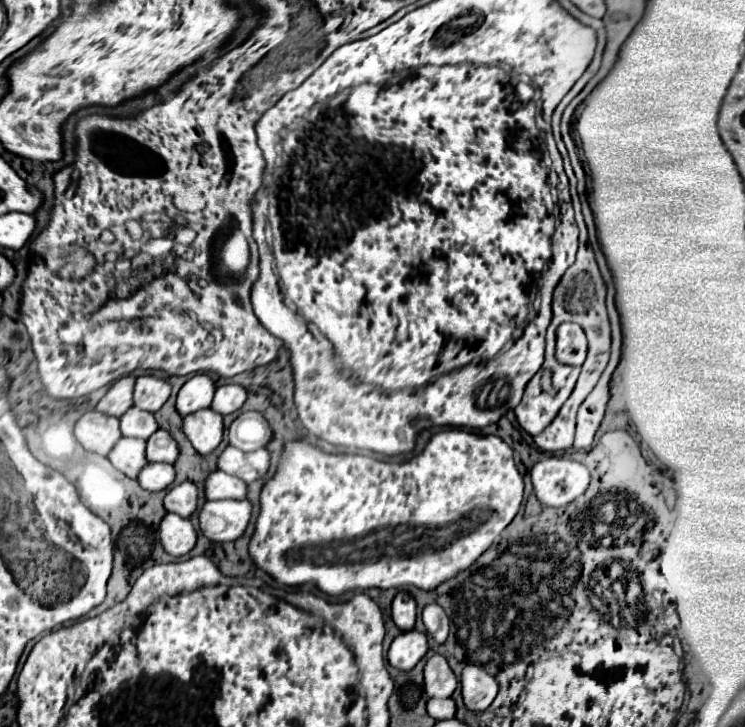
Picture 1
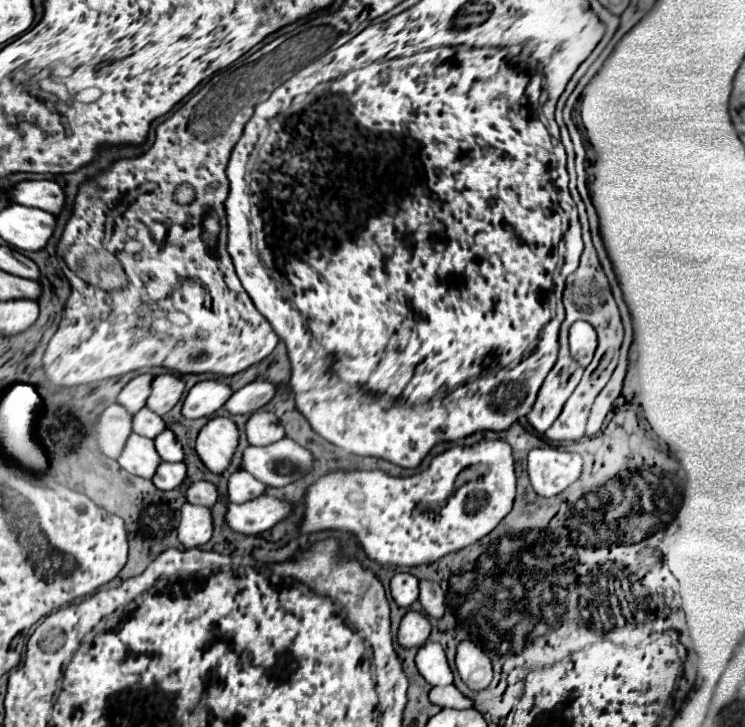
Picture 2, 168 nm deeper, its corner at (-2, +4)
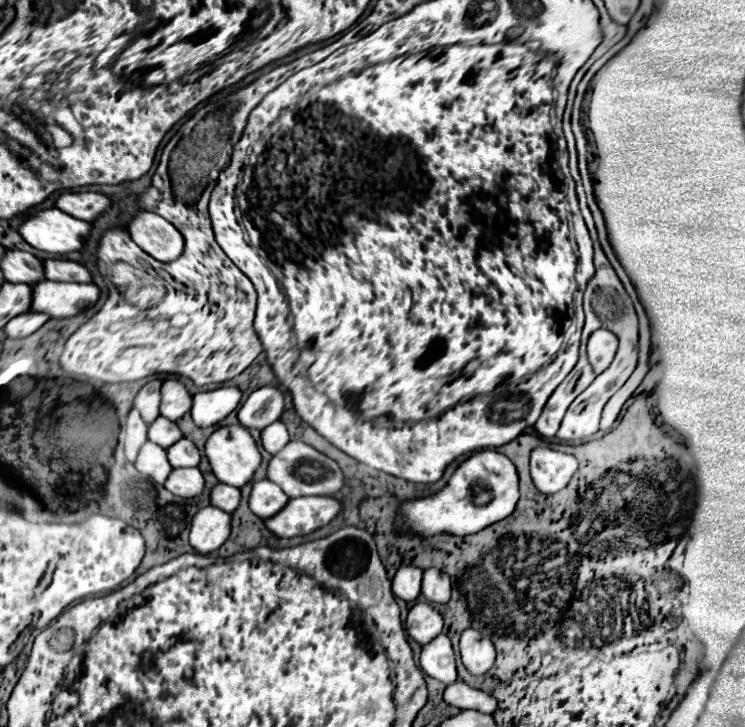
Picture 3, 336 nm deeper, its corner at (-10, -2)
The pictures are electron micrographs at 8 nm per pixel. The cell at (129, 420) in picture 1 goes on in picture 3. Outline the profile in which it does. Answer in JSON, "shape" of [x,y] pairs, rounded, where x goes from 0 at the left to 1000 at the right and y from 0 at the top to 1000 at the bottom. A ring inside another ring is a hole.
{"shape":[[[212,574],[201,587],[199,587],[199,604],[215,615],[226,615],[244,604],[244,596],[234,579],[226,579],[223,574]]]}

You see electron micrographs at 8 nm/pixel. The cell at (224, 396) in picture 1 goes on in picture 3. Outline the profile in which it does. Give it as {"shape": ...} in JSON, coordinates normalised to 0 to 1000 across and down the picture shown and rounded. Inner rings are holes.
{"shape":[[[357,530],[344,535],[319,563],[319,579],[328,587],[354,590],[368,582],[381,563],[381,543],[373,532]]]}

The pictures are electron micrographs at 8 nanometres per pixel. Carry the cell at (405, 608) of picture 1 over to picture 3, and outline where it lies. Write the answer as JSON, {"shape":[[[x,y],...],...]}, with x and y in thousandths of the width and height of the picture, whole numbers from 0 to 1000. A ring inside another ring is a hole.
{"shape":[[[556,777],[537,780],[532,794],[526,796],[526,813],[532,821],[542,827],[558,827],[558,821],[566,813],[564,802],[566,802],[566,785],[561,780]]]}

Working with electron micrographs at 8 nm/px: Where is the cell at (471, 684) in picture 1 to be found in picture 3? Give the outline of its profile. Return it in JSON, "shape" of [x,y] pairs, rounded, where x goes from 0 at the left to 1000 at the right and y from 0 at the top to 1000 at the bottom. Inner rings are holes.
{"shape":[[[626,865],[620,871],[620,879],[617,879],[617,901],[620,901],[623,917],[636,931],[652,928],[663,917],[663,909],[666,909],[666,898],[663,898],[660,882],[652,879],[652,876],[647,876],[636,865]]]}

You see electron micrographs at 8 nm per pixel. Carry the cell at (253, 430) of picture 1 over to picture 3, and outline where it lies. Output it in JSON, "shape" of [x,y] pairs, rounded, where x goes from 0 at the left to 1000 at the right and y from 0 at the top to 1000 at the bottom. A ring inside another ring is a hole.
{"shape":[[[368,579],[365,585],[352,590],[352,615],[362,626],[370,626],[387,607],[389,607],[387,590],[384,590],[384,585],[379,579]]]}

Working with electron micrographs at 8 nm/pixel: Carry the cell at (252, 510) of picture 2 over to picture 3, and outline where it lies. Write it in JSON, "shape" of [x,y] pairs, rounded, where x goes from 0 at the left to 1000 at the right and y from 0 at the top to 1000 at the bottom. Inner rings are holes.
{"shape":[[[397,684],[368,711],[354,714],[354,722],[373,739],[413,736],[456,706],[456,692],[443,684]]]}

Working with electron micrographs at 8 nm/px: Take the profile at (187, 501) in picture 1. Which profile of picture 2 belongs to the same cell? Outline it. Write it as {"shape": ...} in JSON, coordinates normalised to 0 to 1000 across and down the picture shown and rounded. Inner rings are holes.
{"shape":[[[263,662],[252,670],[250,675],[250,686],[258,695],[277,695],[285,697],[293,689],[293,673],[287,664],[282,662]]]}

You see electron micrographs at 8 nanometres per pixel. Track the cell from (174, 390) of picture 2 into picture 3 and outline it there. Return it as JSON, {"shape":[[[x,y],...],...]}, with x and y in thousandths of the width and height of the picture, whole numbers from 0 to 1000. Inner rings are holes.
{"shape":[[[223,521],[217,530],[217,554],[215,554],[215,571],[236,579],[258,560],[258,546],[250,535],[250,530],[239,521]]]}

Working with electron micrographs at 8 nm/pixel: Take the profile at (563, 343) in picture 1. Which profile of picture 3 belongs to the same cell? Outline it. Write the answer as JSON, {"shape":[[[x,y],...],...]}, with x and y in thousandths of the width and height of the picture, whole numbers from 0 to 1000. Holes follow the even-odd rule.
{"shape":[[[800,453],[789,466],[789,497],[800,516],[805,516],[824,494],[830,466],[816,453]]]}

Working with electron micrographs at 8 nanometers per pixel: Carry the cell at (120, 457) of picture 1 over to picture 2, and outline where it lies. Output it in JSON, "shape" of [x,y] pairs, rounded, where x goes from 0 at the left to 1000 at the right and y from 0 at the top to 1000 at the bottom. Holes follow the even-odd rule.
{"shape":[[[177,596],[164,626],[158,629],[158,637],[177,653],[204,659],[215,640],[215,626],[209,623],[204,604]]]}

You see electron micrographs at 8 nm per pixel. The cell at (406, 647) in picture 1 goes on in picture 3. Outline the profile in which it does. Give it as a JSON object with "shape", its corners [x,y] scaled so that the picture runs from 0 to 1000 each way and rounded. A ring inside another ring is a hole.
{"shape":[[[558,829],[548,843],[545,868],[558,884],[572,887],[593,871],[593,849],[580,832]]]}

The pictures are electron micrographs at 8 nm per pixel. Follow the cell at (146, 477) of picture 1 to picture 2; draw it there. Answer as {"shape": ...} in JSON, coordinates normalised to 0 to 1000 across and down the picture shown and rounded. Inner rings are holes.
{"shape":[[[217,637],[204,662],[212,673],[228,675],[228,673],[236,673],[247,659],[250,659],[250,640],[247,637]]]}

